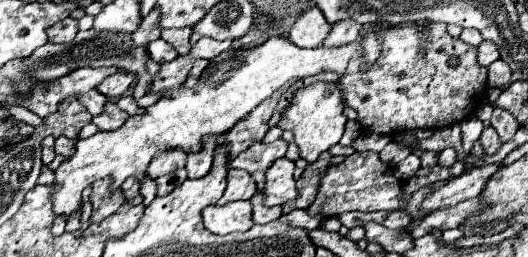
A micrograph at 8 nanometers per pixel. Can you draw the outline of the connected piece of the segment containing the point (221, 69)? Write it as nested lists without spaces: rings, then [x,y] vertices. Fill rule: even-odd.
[[[367,23],[361,27],[359,37],[353,43],[341,45],[341,47],[315,47],[315,49],[301,49],[297,45],[293,45],[289,39],[285,37],[269,37],[265,43],[251,47],[251,49],[225,49],[221,51],[215,59],[209,61],[207,69],[201,73],[201,79],[195,87],[181,87],[177,91],[173,91],[171,95],[161,97],[155,105],[147,107],[143,115],[137,117],[129,117],[123,127],[115,129],[115,131],[99,131],[95,135],[91,135],[89,139],[77,139],[75,143],[75,155],[69,157],[67,161],[61,163],[59,169],[55,169],[55,183],[61,187],[55,195],[53,195],[53,211],[55,215],[65,213],[67,217],[81,207],[81,193],[87,185],[91,185],[97,179],[103,177],[113,177],[113,187],[121,187],[121,183],[127,177],[137,177],[141,179],[143,173],[147,171],[149,161],[153,159],[153,155],[161,149],[171,149],[171,147],[181,147],[183,151],[201,151],[203,147],[203,137],[205,135],[225,135],[235,123],[239,123],[241,119],[245,119],[263,99],[271,97],[271,93],[275,93],[277,89],[281,89],[283,85],[297,81],[297,79],[305,79],[311,75],[319,75],[319,73],[335,73],[337,77],[345,75],[349,61],[353,59],[353,55],[357,55],[359,51],[361,55],[361,71],[367,71],[369,65],[373,65],[379,55],[381,55],[381,39],[377,37],[379,31],[385,31],[389,27],[381,27],[379,23]]]

